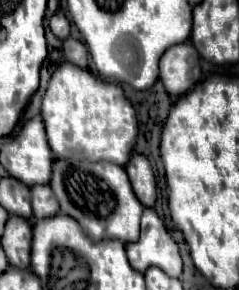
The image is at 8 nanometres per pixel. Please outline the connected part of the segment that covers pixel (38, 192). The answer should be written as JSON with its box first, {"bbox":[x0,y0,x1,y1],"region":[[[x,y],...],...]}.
{"bbox":[30,186,58,220],"region":[[[32,186],[30,190],[32,190],[32,210],[36,220],[58,214],[58,200],[54,198],[50,186]]]}

